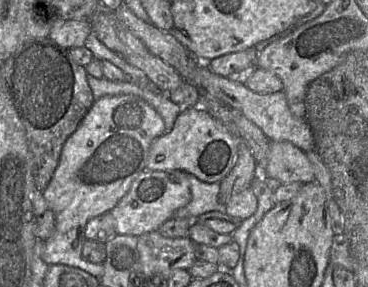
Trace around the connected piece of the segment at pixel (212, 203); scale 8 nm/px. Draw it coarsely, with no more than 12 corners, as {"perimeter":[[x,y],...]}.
{"perimeter":[[188,173],[191,200],[173,218],[196,220],[223,211],[220,182],[203,182]]}

